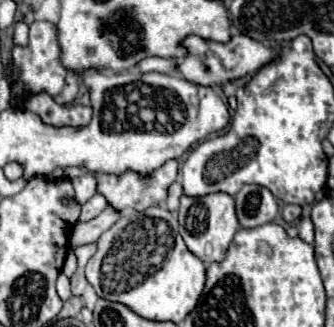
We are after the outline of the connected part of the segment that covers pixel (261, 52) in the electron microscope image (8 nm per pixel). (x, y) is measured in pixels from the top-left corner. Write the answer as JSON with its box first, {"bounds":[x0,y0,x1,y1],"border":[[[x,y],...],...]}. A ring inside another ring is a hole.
{"bounds":[179,35,275,85],"border":[[[237,35],[227,43],[209,43],[199,37],[187,37],[183,45],[189,49],[189,55],[179,61],[179,73],[193,83],[203,83],[203,85],[223,85],[231,79],[253,75],[263,63],[269,63],[275,55],[271,49],[261,45],[259,41],[247,37],[247,35]]]}

